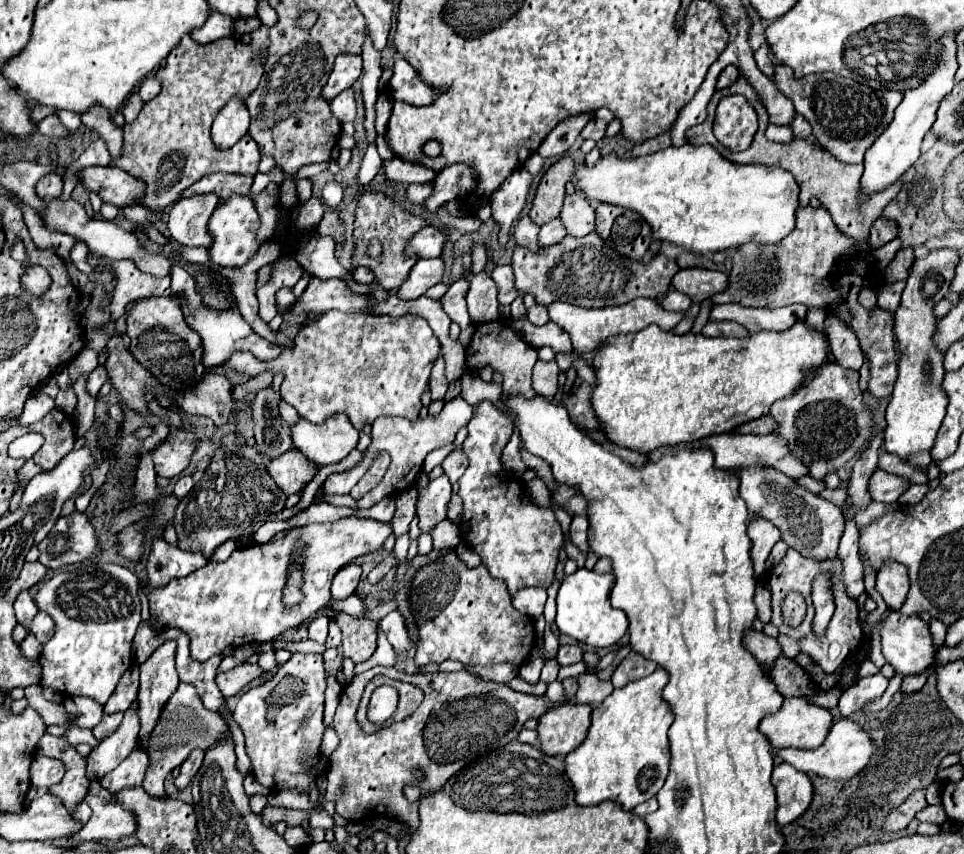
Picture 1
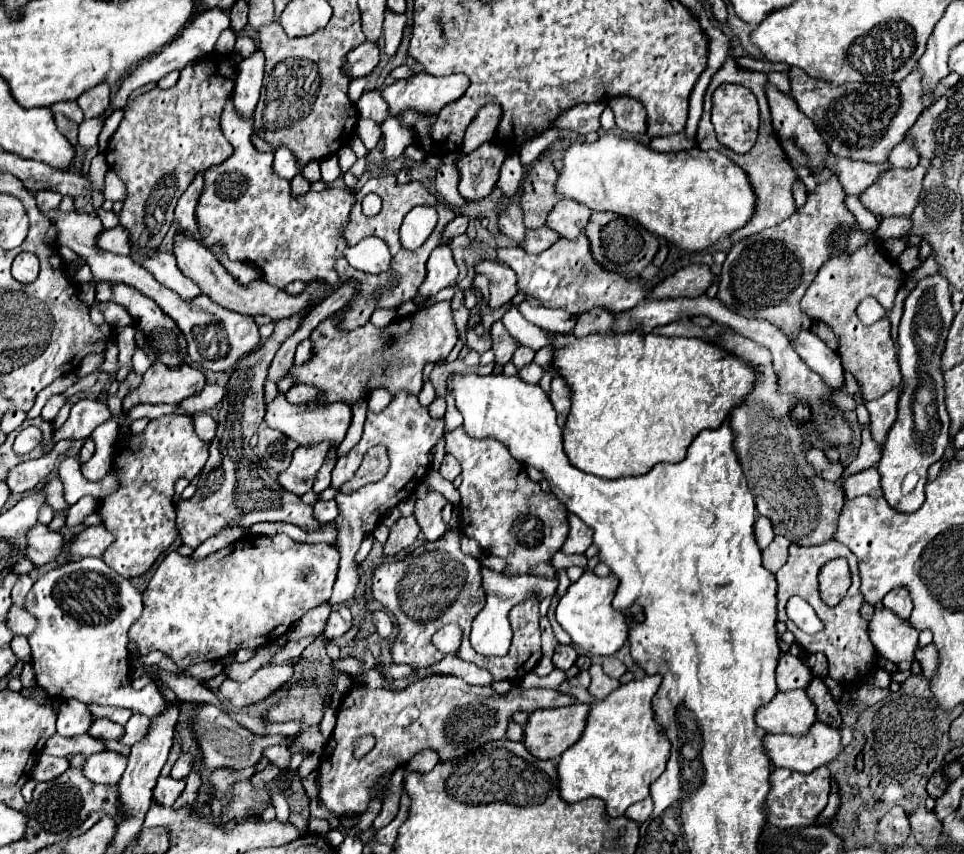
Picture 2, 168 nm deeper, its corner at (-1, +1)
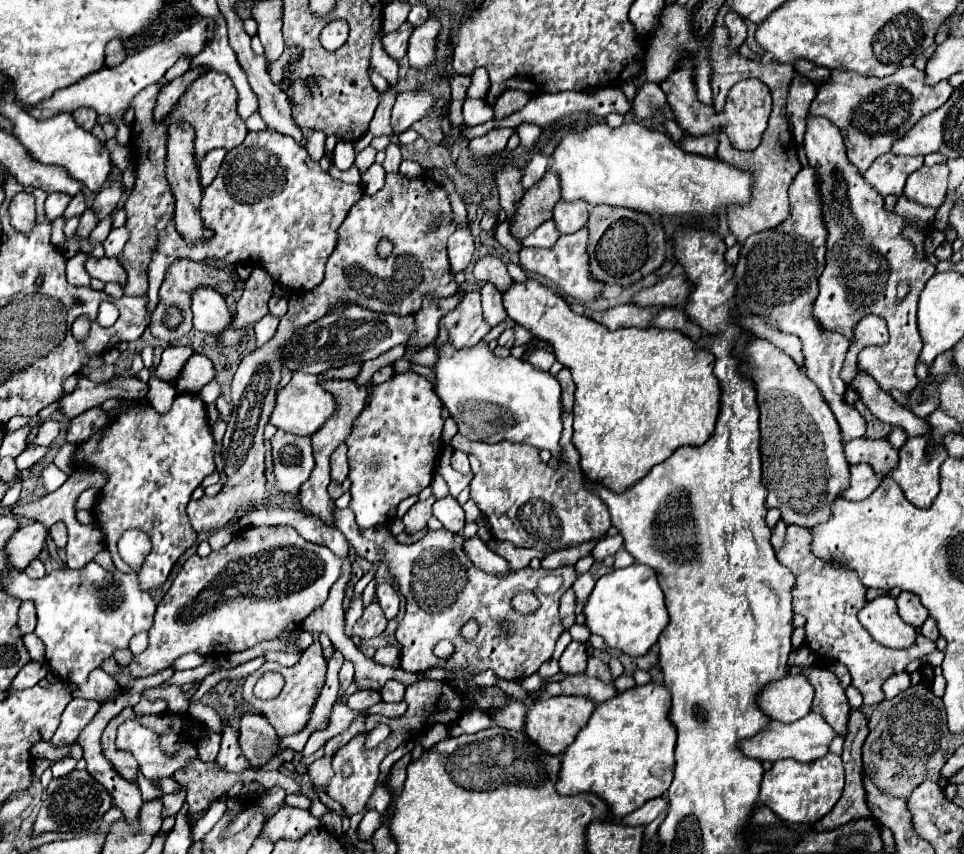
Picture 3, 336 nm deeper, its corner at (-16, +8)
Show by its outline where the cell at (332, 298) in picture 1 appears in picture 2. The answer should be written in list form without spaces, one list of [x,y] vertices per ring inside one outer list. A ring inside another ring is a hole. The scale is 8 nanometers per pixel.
[[[181,233],[175,237],[173,253],[177,257],[177,267],[181,269],[181,273],[185,277],[189,277],[201,289],[201,293],[211,297],[217,305],[221,305],[225,309],[231,309],[231,311],[237,311],[237,313],[269,315],[273,321],[279,321],[279,319],[287,319],[287,317],[293,317],[297,313],[305,311],[307,305],[311,305],[313,301],[317,301],[325,295],[325,285],[319,279],[309,281],[299,295],[289,295],[287,291],[277,289],[275,285],[269,285],[263,279],[251,281],[249,285],[241,285],[219,265],[219,261],[209,253],[209,249],[205,249],[201,243],[197,243],[191,237],[185,237]]]

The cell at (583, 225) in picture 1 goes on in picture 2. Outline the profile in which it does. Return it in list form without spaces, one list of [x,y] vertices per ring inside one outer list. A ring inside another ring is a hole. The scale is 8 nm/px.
[[[561,199],[547,217],[547,225],[565,239],[577,239],[591,219],[591,209],[573,199]]]

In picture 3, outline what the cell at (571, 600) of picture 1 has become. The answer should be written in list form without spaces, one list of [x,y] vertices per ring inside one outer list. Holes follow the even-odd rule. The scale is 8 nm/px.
[[[632,564],[628,568],[604,574],[596,582],[584,614],[586,626],[592,634],[602,636],[610,648],[616,648],[628,656],[644,656],[668,624],[668,610],[656,572],[644,564]]]

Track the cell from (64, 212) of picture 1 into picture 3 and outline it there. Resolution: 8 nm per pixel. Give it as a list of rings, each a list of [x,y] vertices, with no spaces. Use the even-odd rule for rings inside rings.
[[[200,290],[194,294],[192,300],[192,312],[194,312],[194,328],[206,334],[222,334],[228,324],[232,322],[232,312],[226,306],[226,300],[220,298],[214,290]]]

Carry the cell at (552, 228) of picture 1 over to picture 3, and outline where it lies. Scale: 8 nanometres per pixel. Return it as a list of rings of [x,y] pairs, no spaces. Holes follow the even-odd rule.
[[[548,220],[548,222],[540,224],[530,236],[526,236],[526,238],[522,240],[522,246],[526,246],[526,248],[530,248],[530,246],[536,246],[536,248],[548,248],[548,246],[552,246],[552,242],[556,242],[558,236],[560,236],[560,232],[556,230],[554,222]]]

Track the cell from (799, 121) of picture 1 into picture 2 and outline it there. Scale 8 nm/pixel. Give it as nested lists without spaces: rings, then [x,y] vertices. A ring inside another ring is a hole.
[[[827,153],[825,167],[839,179],[839,183],[847,195],[859,195],[863,189],[867,189],[867,185],[871,185],[877,179],[877,175],[881,171],[889,169],[889,165],[883,165],[883,163],[869,165],[865,161],[835,157],[833,153]]]

